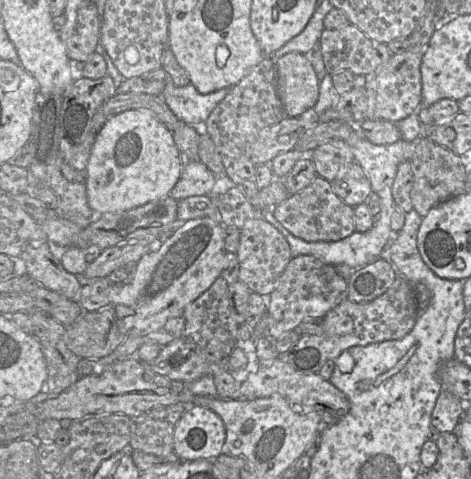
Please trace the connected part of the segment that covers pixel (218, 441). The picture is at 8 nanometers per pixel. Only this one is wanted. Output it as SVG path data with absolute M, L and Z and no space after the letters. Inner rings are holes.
M194 406L174 425L174 453L184 461L213 460L222 453L226 429L212 410Z

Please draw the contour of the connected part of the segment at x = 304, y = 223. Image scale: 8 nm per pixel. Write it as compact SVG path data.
M319 176L300 192L272 207L272 212L275 219L291 234L306 242L338 241L356 231L353 207L333 192L329 181Z

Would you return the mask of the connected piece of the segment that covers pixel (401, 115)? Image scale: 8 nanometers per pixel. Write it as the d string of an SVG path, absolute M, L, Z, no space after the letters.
M409 49L402 53L392 54L388 62L380 66L373 74L367 75L365 85L368 99L367 116L369 119L384 118L397 122L417 113L422 99L422 82L420 66L423 49Z

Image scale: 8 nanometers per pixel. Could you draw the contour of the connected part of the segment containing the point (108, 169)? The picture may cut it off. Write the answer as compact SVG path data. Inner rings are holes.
M127 110L110 117L98 131L84 171L88 204L96 214L125 211L170 195L183 163L172 132L149 110Z

